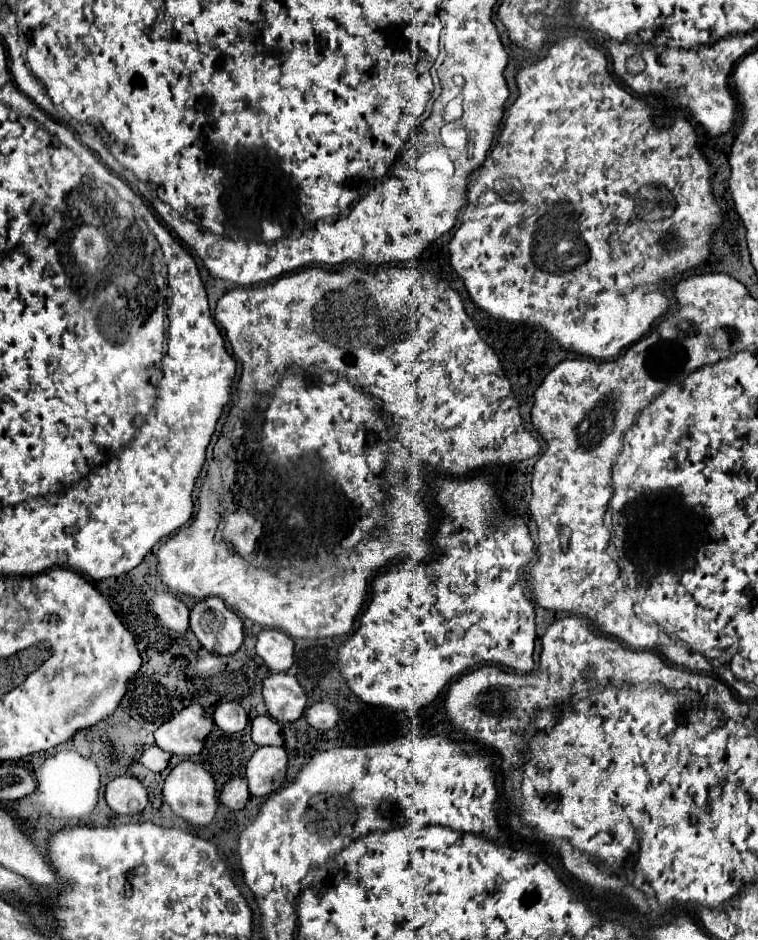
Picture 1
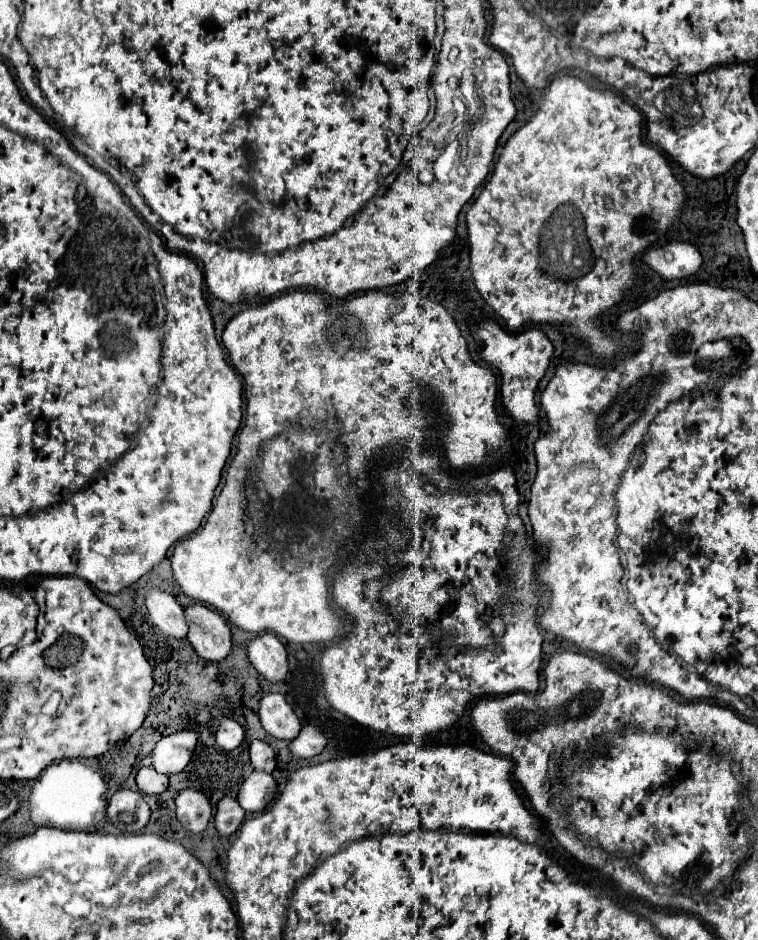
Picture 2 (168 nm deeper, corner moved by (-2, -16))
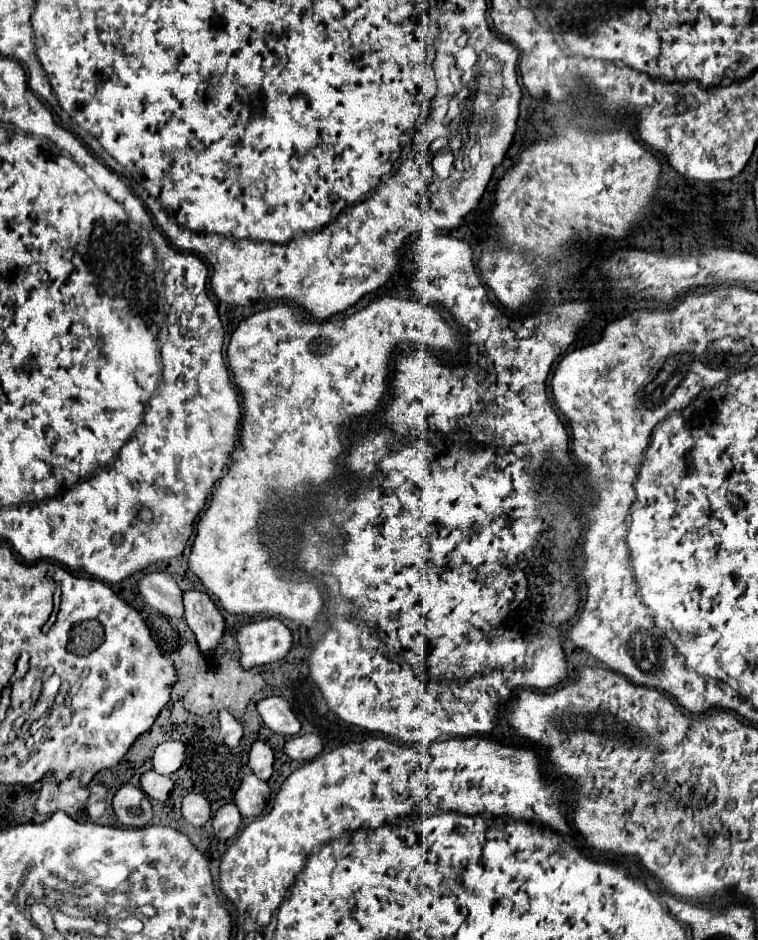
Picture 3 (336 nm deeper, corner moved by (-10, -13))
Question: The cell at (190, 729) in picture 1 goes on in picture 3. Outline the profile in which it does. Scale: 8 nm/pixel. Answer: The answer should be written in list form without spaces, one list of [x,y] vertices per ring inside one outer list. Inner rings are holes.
[[[181,741],[161,743],[153,753],[153,769],[163,775],[175,773],[185,761],[185,745]]]

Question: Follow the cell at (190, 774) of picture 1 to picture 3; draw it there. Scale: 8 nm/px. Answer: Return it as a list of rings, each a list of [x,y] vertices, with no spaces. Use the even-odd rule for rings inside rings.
[[[199,793],[185,795],[181,811],[183,811],[183,817],[187,819],[187,823],[191,823],[193,827],[203,827],[211,819],[211,805]]]

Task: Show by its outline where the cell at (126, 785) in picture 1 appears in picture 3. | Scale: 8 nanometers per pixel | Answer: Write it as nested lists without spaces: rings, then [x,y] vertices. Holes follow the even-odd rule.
[[[123,785],[115,793],[113,811],[117,819],[127,827],[145,827],[153,819],[151,801],[141,789],[133,785]]]

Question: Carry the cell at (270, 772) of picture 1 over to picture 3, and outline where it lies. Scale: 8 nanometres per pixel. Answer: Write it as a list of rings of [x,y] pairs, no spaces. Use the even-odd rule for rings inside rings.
[[[247,775],[235,793],[235,803],[241,809],[243,817],[257,817],[267,809],[269,795],[271,795],[271,787],[267,781],[255,775]]]

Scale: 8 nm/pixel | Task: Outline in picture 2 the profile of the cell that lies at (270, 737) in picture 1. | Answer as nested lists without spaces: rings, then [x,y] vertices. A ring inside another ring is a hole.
[[[253,740],[251,742],[251,746],[249,746],[249,758],[251,758],[251,766],[255,770],[273,772],[273,768],[275,768],[275,752],[263,740]]]

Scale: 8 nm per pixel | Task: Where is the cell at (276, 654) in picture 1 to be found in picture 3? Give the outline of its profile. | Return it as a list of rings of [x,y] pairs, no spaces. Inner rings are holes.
[[[255,619],[237,631],[241,649],[241,665],[251,669],[255,665],[271,665],[281,661],[291,651],[291,631],[279,619]]]

